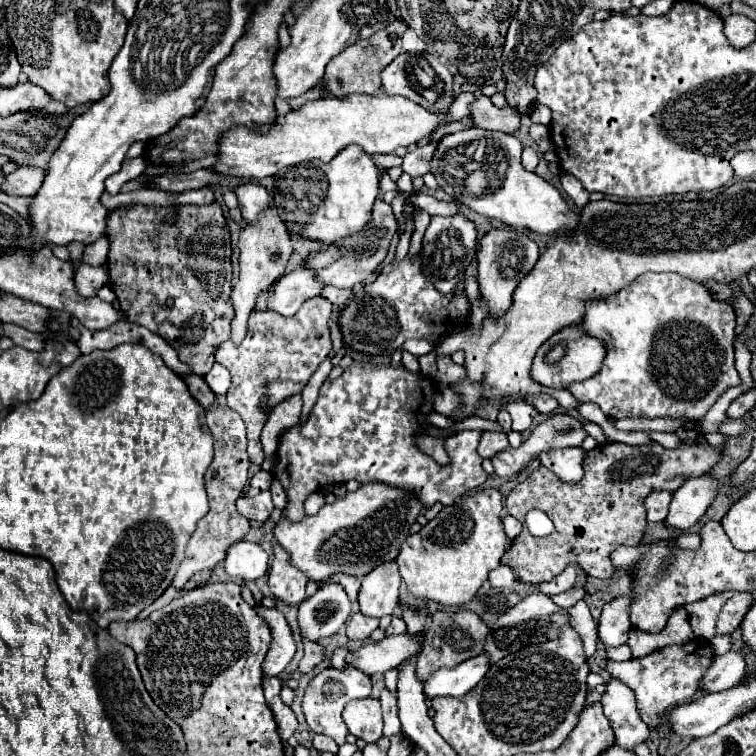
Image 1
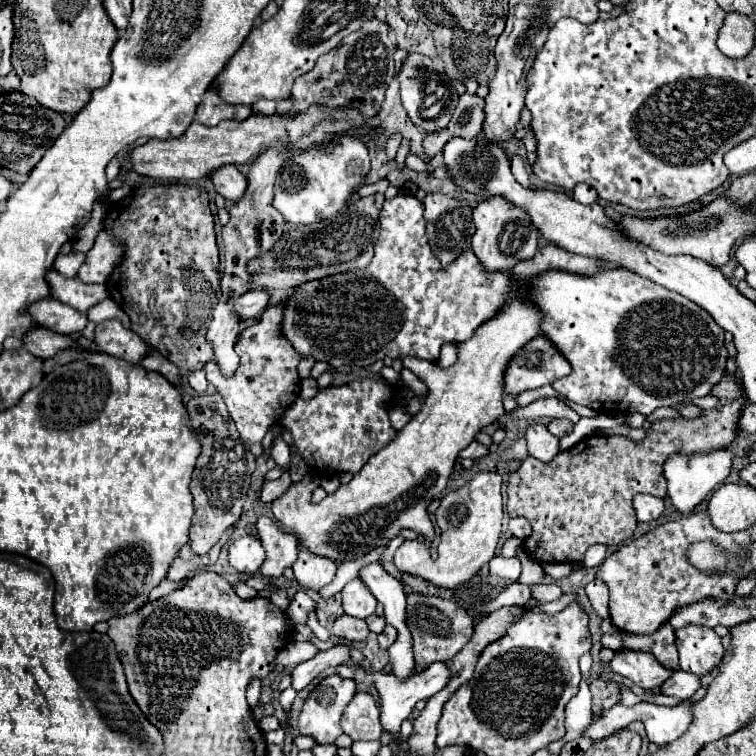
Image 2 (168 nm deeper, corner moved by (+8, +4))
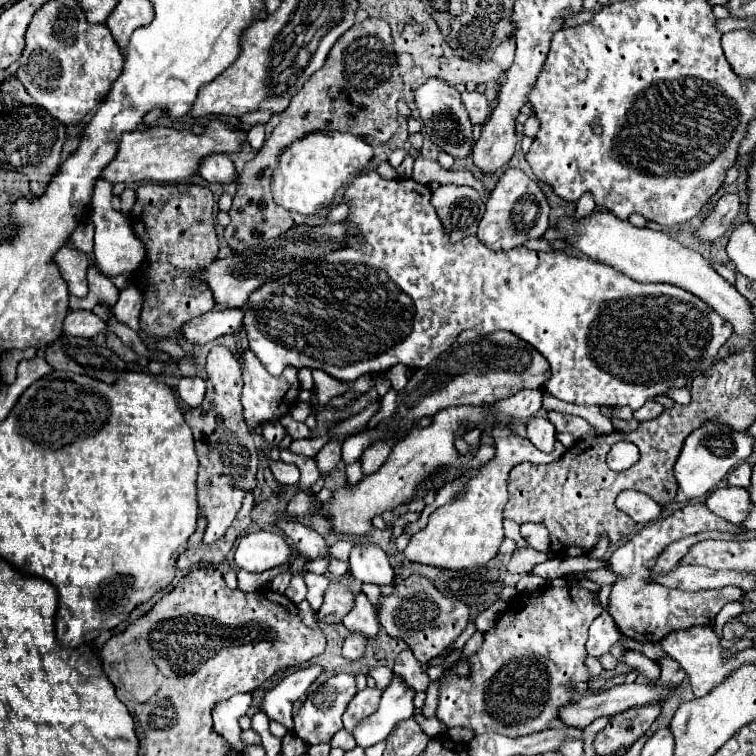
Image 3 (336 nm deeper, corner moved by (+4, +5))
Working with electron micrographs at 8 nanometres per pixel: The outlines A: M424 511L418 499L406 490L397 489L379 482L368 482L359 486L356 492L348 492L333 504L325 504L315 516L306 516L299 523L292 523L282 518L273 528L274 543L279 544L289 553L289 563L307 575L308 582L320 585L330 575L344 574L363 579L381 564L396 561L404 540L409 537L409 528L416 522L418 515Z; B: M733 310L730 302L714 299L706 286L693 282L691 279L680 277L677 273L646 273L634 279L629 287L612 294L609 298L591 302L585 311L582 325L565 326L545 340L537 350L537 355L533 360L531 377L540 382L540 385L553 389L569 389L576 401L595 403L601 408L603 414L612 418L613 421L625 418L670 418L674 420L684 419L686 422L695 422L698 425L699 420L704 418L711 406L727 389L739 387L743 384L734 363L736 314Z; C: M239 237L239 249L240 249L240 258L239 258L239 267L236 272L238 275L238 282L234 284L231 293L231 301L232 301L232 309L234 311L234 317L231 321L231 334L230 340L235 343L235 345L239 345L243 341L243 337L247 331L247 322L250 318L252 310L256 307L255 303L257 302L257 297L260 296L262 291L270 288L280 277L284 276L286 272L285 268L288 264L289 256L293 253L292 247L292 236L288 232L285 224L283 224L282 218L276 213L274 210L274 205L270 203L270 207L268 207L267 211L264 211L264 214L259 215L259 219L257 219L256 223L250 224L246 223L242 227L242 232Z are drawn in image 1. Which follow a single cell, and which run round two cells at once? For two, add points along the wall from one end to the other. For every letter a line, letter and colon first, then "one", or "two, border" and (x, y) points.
A: one
B: two, border (582, 324), (589, 333), (603, 341), (606, 354), (591, 377), (574, 382), (569, 389)
C: one

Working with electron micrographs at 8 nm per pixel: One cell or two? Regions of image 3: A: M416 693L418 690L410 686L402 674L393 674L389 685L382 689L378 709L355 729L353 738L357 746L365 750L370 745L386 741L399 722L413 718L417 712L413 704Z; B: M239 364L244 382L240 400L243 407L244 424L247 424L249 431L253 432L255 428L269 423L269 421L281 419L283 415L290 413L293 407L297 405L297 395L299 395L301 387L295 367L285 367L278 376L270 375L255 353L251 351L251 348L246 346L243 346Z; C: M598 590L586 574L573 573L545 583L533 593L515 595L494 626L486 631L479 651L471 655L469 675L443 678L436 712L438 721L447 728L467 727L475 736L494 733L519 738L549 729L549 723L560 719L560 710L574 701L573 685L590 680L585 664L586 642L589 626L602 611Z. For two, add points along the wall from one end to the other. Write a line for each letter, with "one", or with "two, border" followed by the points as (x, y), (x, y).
A: one
B: one
C: one

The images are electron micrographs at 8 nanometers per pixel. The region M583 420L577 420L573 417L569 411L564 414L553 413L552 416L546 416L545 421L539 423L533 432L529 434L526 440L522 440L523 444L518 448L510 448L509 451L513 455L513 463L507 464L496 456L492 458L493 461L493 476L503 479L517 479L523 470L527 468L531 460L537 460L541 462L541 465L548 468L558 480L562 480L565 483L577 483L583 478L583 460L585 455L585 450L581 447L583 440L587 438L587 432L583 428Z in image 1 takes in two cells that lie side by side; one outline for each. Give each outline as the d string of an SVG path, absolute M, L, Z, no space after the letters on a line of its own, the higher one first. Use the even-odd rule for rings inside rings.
M569 411L564 414L553 413L552 416L546 416L545 421L539 423L526 440L522 440L523 444L521 444L521 446L518 448L509 447L508 450L511 451L513 455L513 463L507 464L507 462L504 462L496 455L492 458L494 468L493 476L510 480L517 479L520 473L530 464L529 462L531 462L531 460L537 460L542 452L568 448L571 446L581 446L583 440L585 440L588 435L587 432L585 432L585 428L583 428L583 424L583 420L577 420Z
M571 446L542 452L538 459L541 465L557 476L558 480L565 483L577 483L583 478L582 464L585 453L581 446Z

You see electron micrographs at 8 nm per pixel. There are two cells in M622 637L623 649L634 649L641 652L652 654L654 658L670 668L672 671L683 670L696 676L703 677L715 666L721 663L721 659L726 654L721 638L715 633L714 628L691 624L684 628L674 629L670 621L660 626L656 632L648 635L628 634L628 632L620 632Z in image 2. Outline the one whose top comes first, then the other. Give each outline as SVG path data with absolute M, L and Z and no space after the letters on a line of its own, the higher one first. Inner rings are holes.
M670 621L660 626L656 632L648 635L628 634L620 632L623 649L634 649L652 654L654 658L670 668L672 671L680 670L678 652L676 650L676 640L674 628Z
M691 624L674 629L680 670L703 677L721 663L726 654L714 628Z

